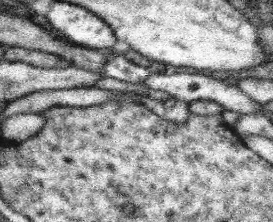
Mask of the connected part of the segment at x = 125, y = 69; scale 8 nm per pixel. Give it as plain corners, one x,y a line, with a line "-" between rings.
124,55
107,56
107,61
103,66
103,74
116,80
122,81
128,88
140,88
144,84
152,69
142,67
126,59

